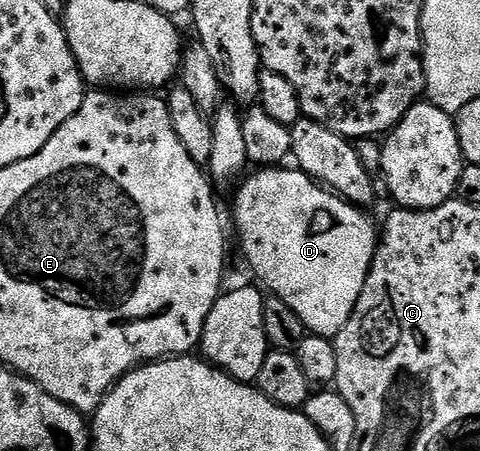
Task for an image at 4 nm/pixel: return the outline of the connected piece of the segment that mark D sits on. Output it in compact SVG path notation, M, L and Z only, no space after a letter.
M273 167L271 169L260 169L251 177L245 176L239 182L236 193L236 233L240 236L240 241L244 244L244 257L248 260L248 265L254 272L260 276L259 284L271 296L282 299L282 303L286 303L293 309L294 315L298 315L298 319L302 319L305 330L309 334L318 337L327 337L334 339L342 331L342 327L346 327L346 323L350 319L350 315L354 311L354 307L358 303L358 299L362 295L362 287L368 278L368 272L372 266L372 260L376 254L378 244L378 225L367 217L365 210L359 205L352 205L343 197L327 190L323 185L312 180L306 174L300 172L299 168L291 167Z

